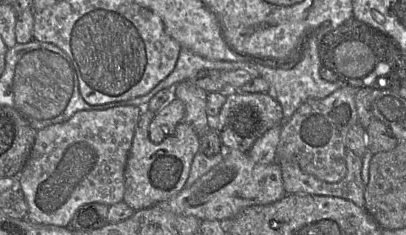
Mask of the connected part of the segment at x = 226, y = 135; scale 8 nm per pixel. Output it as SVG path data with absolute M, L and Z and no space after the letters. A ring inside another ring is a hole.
M227 90L226 101L219 115L212 121L213 129L219 134L225 150L248 153L265 132L283 124L285 119L282 106L272 92L242 93L239 90Z

